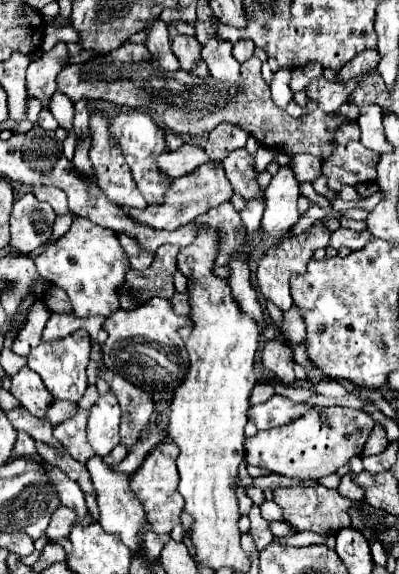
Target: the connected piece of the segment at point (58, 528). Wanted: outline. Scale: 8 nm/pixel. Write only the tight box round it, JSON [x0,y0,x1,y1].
[46,506,76,540]

